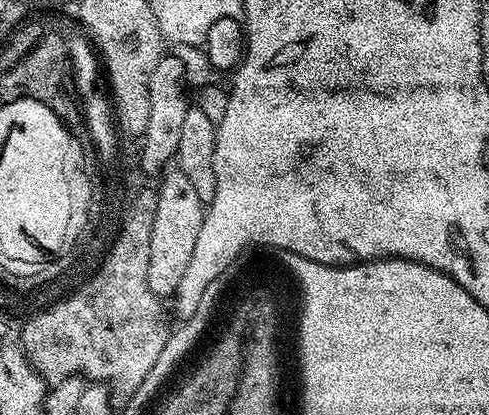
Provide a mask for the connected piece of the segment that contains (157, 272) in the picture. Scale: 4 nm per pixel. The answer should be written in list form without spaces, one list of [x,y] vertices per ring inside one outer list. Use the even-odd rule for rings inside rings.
[[[170,166],[161,173],[156,185],[158,201],[156,218],[152,222],[152,247],[148,253],[148,290],[160,298],[173,297],[176,286],[184,275],[192,250],[196,250],[196,238],[200,238],[200,226],[204,215],[204,205],[192,182],[184,175],[184,170]]]

